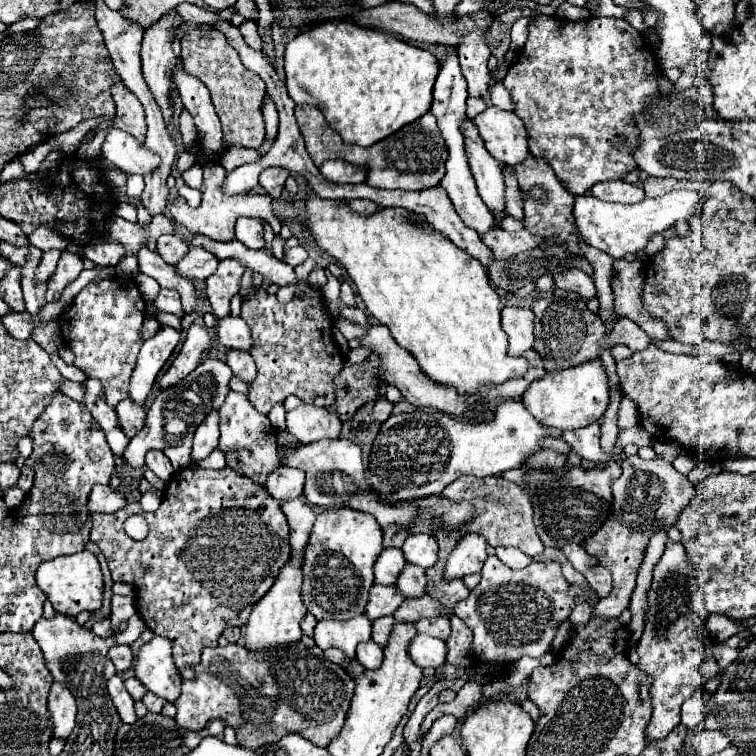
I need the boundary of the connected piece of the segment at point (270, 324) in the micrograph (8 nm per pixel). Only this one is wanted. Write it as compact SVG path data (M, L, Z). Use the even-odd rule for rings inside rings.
M257 290L243 298L241 318L251 328L251 356L257 364L257 378L249 384L247 396L261 414L269 414L269 410L289 394L299 396L305 404L333 406L333 376L343 368L343 356L333 342L333 320L323 298L293 298L281 304L273 294Z

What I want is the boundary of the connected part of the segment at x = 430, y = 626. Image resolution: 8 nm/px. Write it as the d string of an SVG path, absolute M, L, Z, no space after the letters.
M433 616L433 618L421 618L417 622L413 622L417 632L447 640L451 634L451 626L449 626L449 618L447 616Z

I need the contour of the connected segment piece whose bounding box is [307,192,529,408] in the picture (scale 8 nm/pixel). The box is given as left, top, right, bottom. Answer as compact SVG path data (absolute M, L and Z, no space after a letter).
M313 192L307 196L307 224L317 244L345 266L369 314L379 324L389 326L395 342L413 354L429 380L455 388L459 396L479 396L481 408L485 406L485 400L481 400L483 388L521 378L529 370L525 358L511 358L505 352L507 334L501 328L499 294L491 286L485 270L481 270L481 264L463 250L457 250L449 238L437 234L431 226L425 228L409 222L401 208L385 208L373 216L359 216L349 212L345 200L335 204L335 200L323 200Z

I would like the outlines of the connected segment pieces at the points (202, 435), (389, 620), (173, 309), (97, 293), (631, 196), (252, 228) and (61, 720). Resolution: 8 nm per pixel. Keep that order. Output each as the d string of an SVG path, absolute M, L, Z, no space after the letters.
M213 412L213 414L209 414L209 418L205 418L205 422L201 422L201 426L195 430L191 460L193 460L193 462L205 460L205 458L217 448L217 442L219 442L219 414Z
M385 616L385 618L379 618L377 622L373 622L373 642L379 644L381 648L385 648L391 638L393 624L395 624L393 616Z
M161 288L157 298L155 298L155 304L161 312L169 312L169 314L175 314L177 318L183 318L185 312L183 312L183 304L181 304L181 296L177 290L169 290L169 288Z
M131 278L93 282L85 286L63 312L61 336L75 354L75 366L81 368L87 378L97 378L103 384L105 400L113 408L129 394L129 374L133 372L135 358L143 342L143 320L145 300Z
M609 180L609 182L597 182L591 188L593 196L605 200L605 202L621 202L621 204L637 204L645 198L645 192L641 186L629 184L625 180Z
M241 216L235 226L235 238L243 242L247 248L263 248L263 222L259 218Z
M53 682L51 690L49 690L47 708L51 714L51 722L53 722L53 736L67 740L75 728L75 714L77 714L73 694L69 690L65 690L65 686Z

